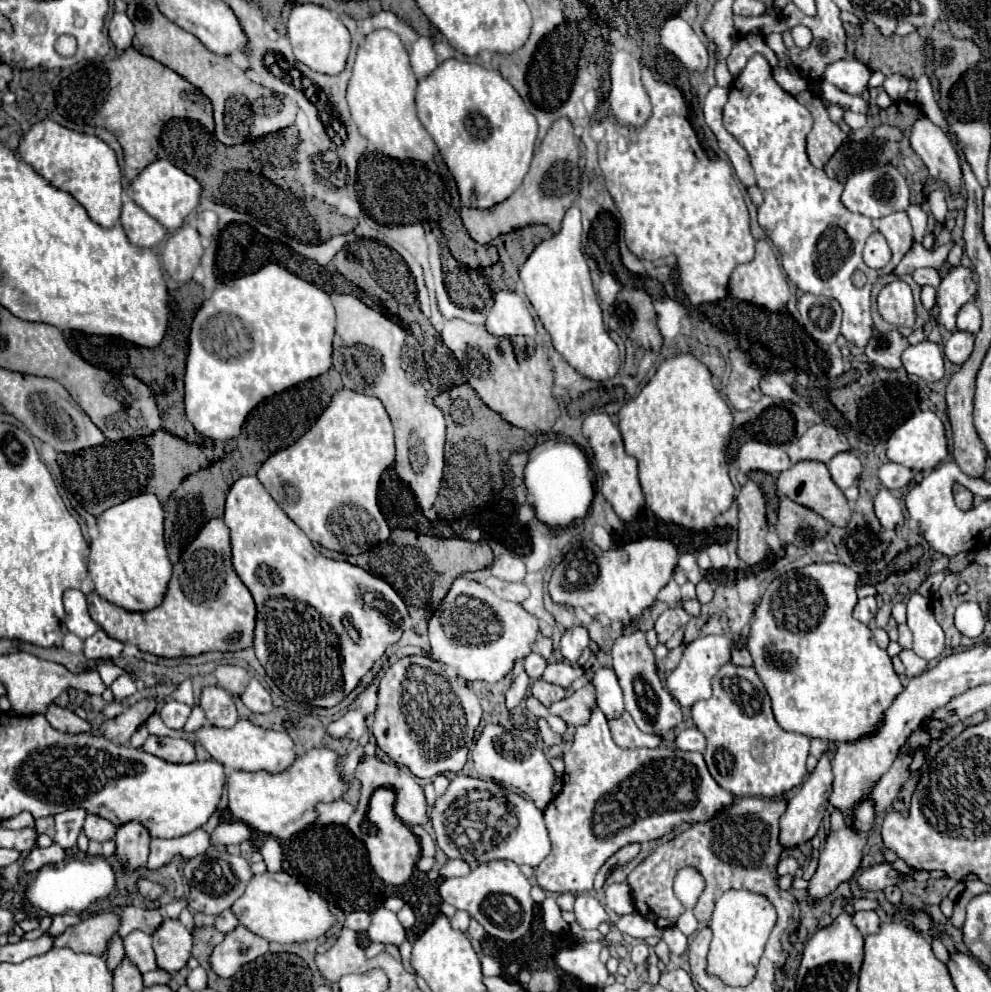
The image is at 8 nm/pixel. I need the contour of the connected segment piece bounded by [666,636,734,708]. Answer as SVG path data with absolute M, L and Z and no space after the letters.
M700 636L698 640L690 642L684 648L684 656L680 658L680 664L676 666L676 670L666 680L668 692L680 702L682 708L690 708L694 702L706 700L712 696L710 680L724 664L730 662L732 644L734 644L734 640L730 636Z

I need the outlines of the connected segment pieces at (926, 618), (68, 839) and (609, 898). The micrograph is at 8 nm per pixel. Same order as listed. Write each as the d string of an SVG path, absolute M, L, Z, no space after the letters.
M920 594L908 598L908 628L914 634L914 652L920 658L932 660L944 650L944 632L934 620L932 604Z
M66 810L62 814L56 814L54 816L54 822L56 822L54 842L60 848L64 848L64 850L74 848L76 846L76 838L78 838L78 834L82 830L84 818L86 818L84 810Z
M626 882L606 886L606 902L616 914L630 914L634 910L634 902Z

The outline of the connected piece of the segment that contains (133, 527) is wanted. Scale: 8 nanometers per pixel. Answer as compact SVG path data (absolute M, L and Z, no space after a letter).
M140 494L122 502L120 506L112 506L98 518L98 538L90 544L88 558L88 574L96 586L98 596L116 604L128 612L148 612L164 602L168 582L172 578L172 564L168 560L166 544L164 544L164 510L154 494Z

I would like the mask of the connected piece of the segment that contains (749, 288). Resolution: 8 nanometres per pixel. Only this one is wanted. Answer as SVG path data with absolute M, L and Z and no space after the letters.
M758 240L756 242L756 256L752 262L748 264L740 264L732 276L730 276L730 296L738 298L742 302L750 302L756 306L764 306L770 312L776 312L780 308L786 306L786 302L790 300L790 290L788 290L788 282L784 276L784 270L780 268L776 254L772 250L772 246L766 240Z

